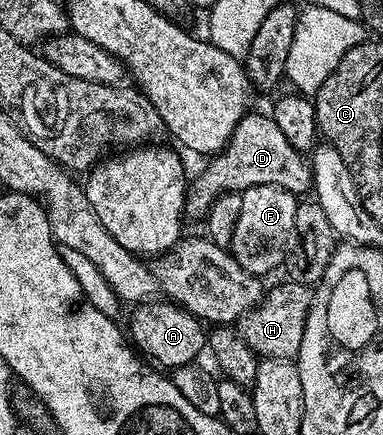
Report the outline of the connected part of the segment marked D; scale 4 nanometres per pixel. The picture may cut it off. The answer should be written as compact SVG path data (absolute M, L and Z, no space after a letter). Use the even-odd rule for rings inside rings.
M247 112L241 123L237 123L224 149L208 161L211 162L200 171L199 178L190 182L185 206L188 218L206 218L211 204L223 193L243 193L262 184L278 185L285 192L296 195L303 195L306 189L308 192L312 188L310 160L297 147L293 147L289 139L285 139L281 127L277 127L266 112Z

